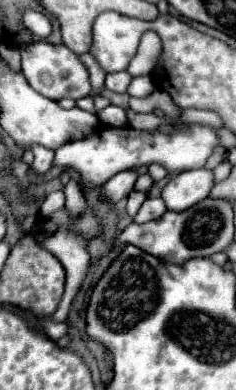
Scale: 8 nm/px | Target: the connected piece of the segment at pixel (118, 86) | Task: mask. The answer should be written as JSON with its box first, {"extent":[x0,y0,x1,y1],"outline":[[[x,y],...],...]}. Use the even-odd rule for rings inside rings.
{"extent":[105,72,131,92],"outline":[[[113,72],[105,76],[105,86],[113,92],[125,92],[127,86],[131,82],[131,74],[129,72]]]}

